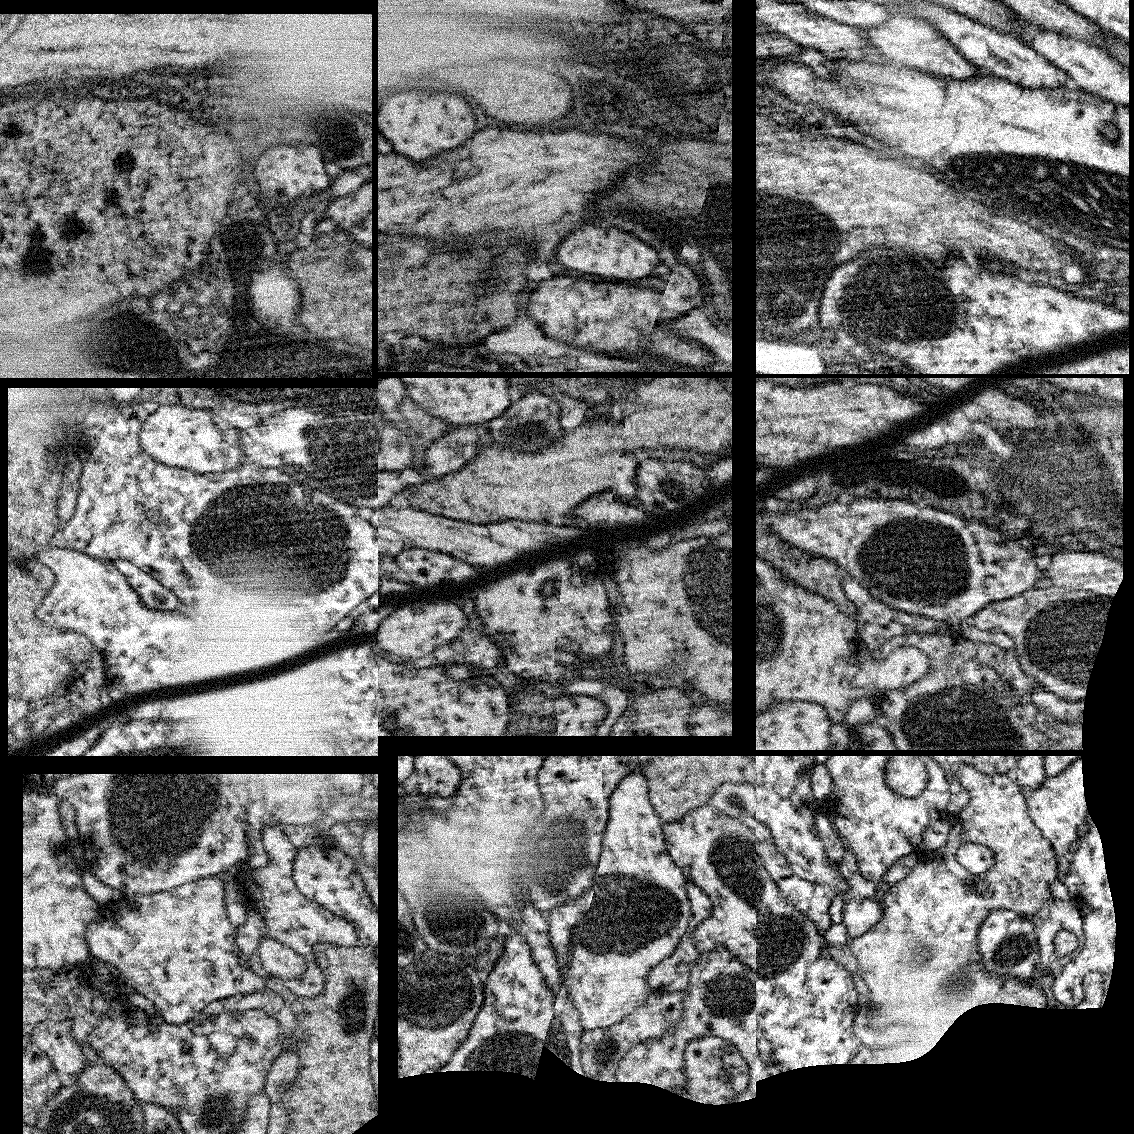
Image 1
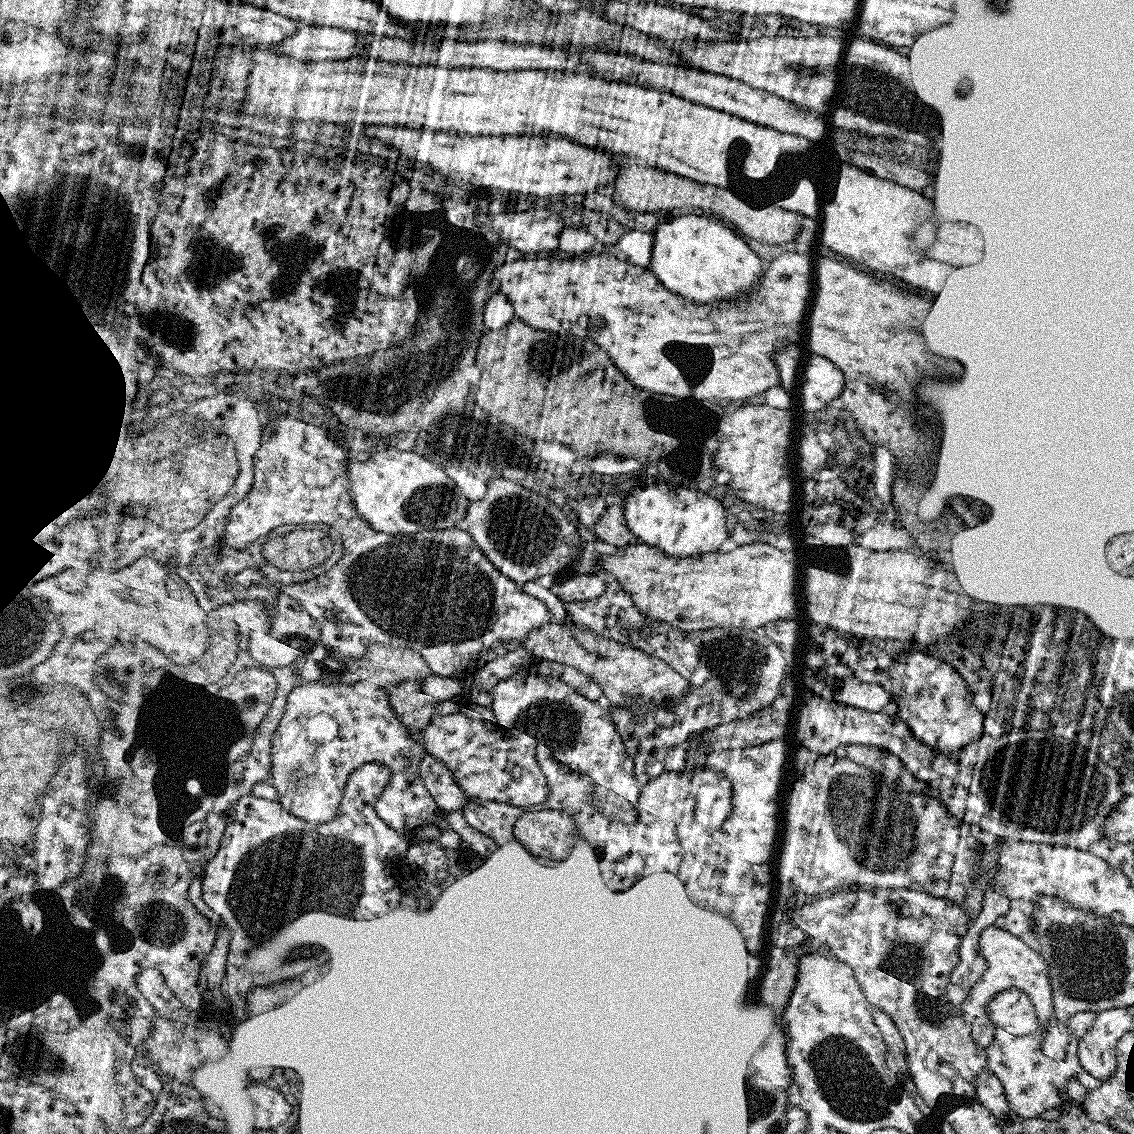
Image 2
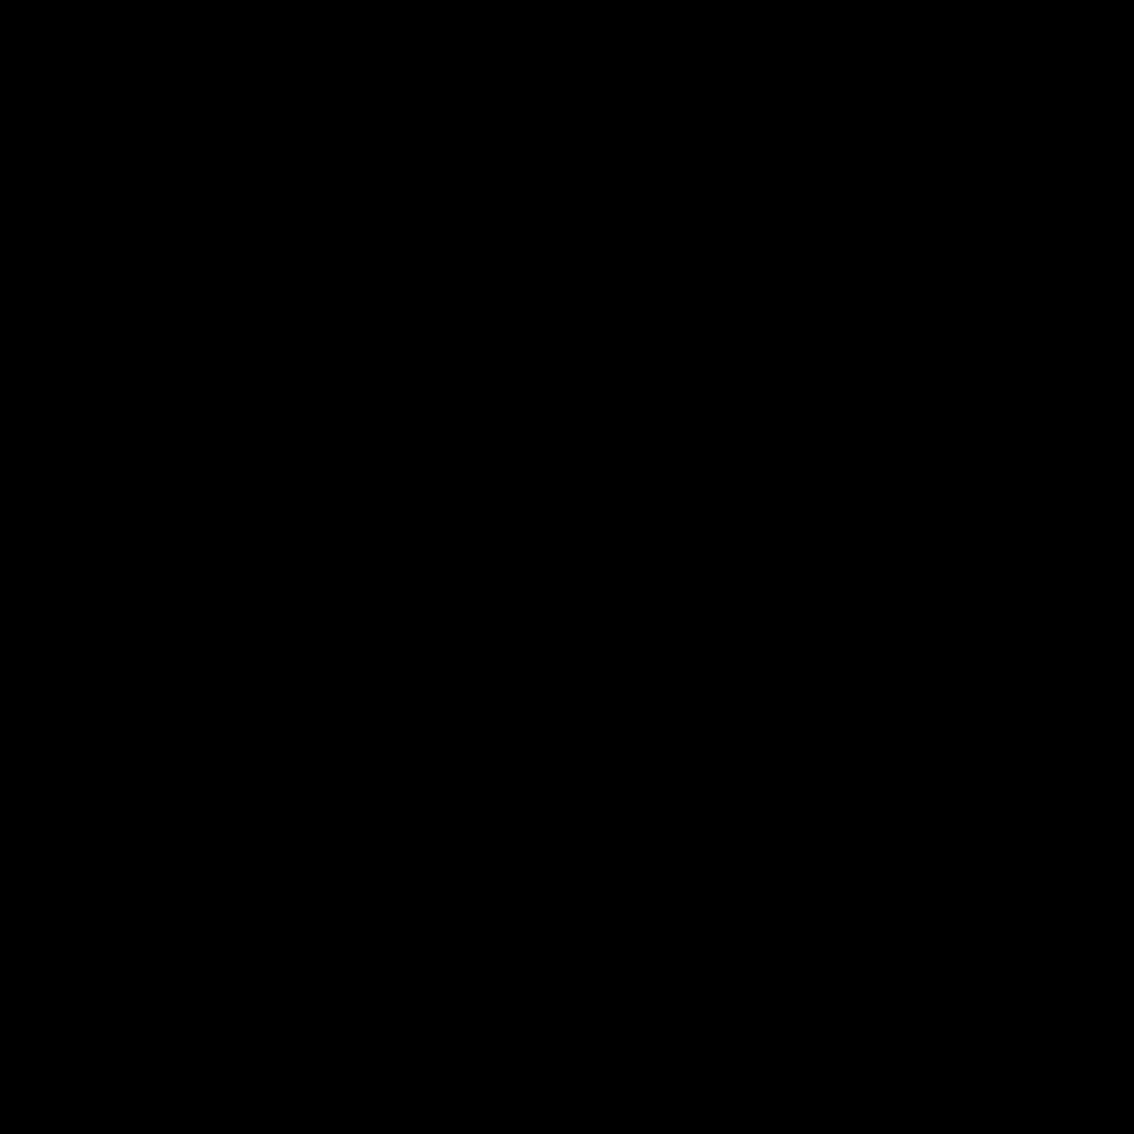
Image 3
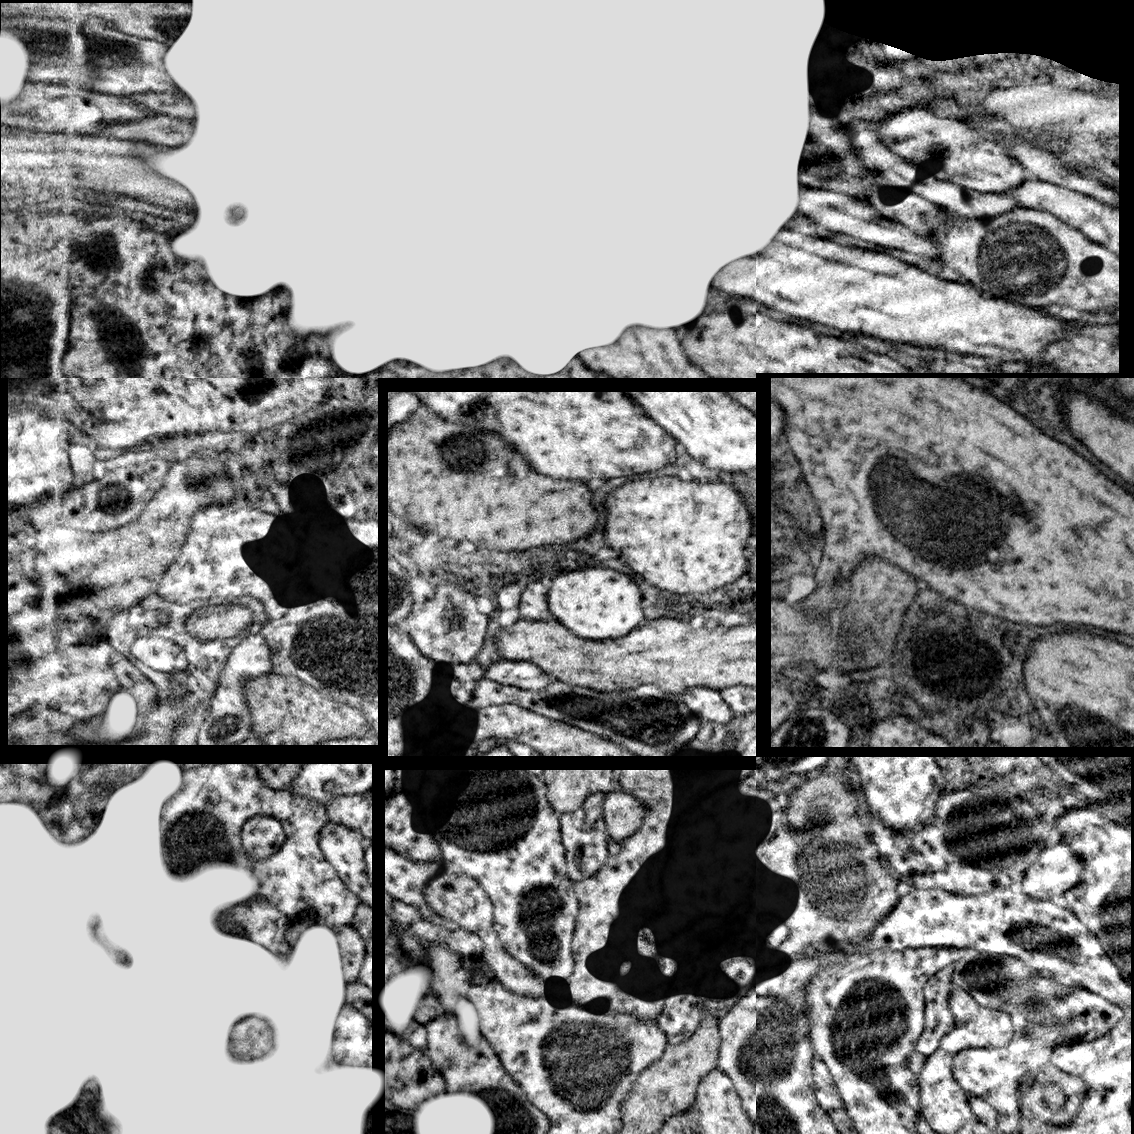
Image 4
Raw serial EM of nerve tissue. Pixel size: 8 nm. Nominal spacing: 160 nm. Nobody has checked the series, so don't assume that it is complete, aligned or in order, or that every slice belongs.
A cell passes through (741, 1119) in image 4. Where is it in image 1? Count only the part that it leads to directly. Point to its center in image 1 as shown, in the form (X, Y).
(624, 912)

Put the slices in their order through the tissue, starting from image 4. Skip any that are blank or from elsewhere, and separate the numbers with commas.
4, 2, 1

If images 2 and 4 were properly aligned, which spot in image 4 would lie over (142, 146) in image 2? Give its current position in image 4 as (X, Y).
(56, 235)

